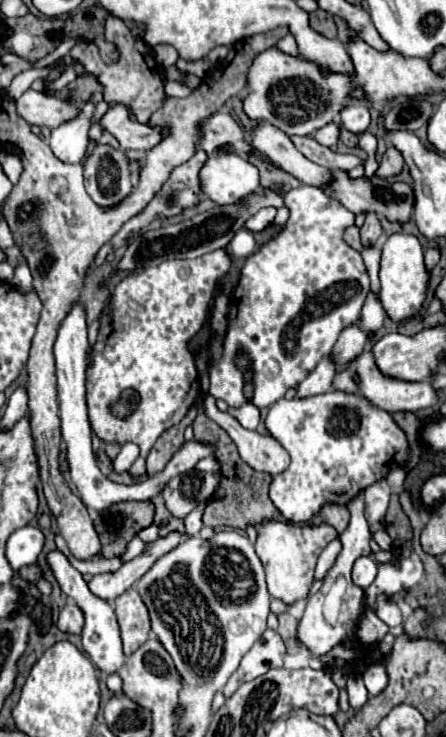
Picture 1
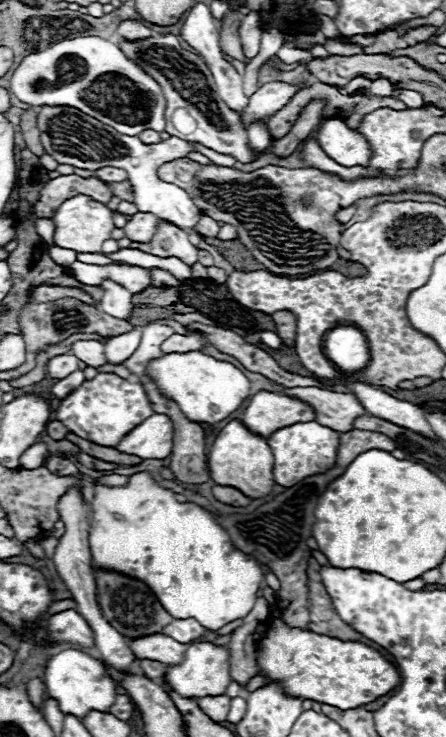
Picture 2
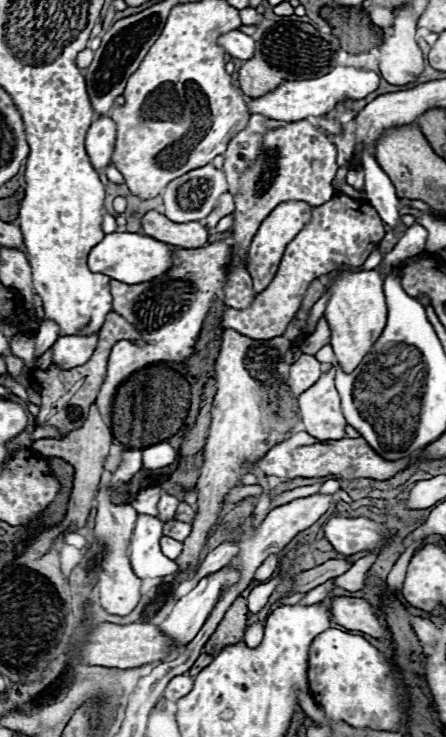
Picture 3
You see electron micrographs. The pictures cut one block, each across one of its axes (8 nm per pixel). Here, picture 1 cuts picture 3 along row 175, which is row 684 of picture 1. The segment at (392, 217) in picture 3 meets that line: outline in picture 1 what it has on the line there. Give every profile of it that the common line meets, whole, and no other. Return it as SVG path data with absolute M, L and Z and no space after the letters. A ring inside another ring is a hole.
M382 662L368 666L368 670L364 672L364 684L366 684L370 696L380 694L386 688L386 682L388 682L388 678L386 678L386 668L382 666Z

